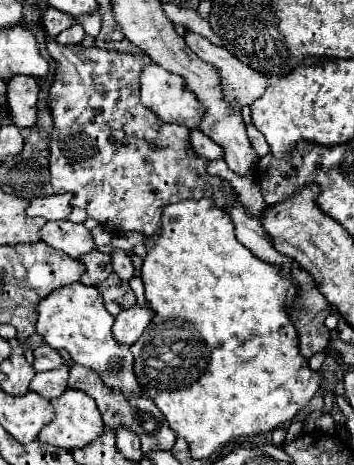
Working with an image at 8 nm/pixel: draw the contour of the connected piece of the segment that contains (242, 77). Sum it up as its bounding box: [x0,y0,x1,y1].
[185,30,267,106]

